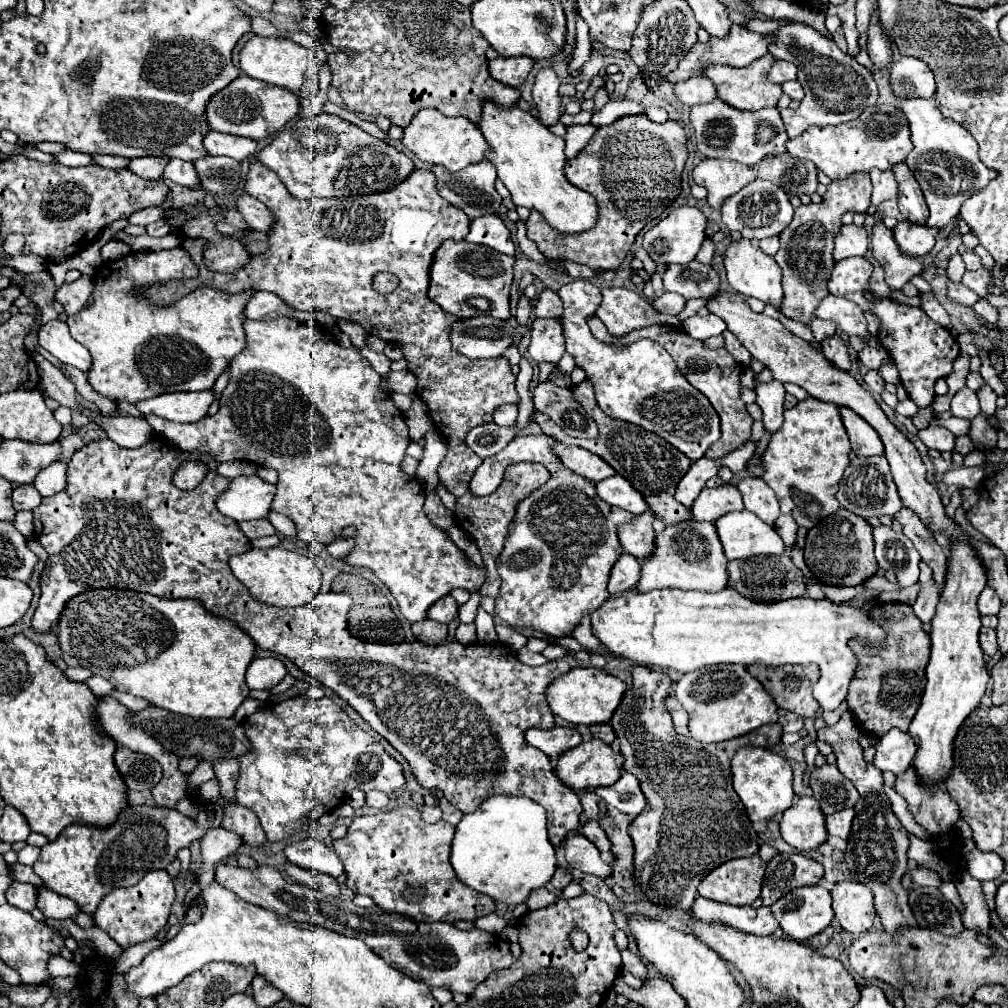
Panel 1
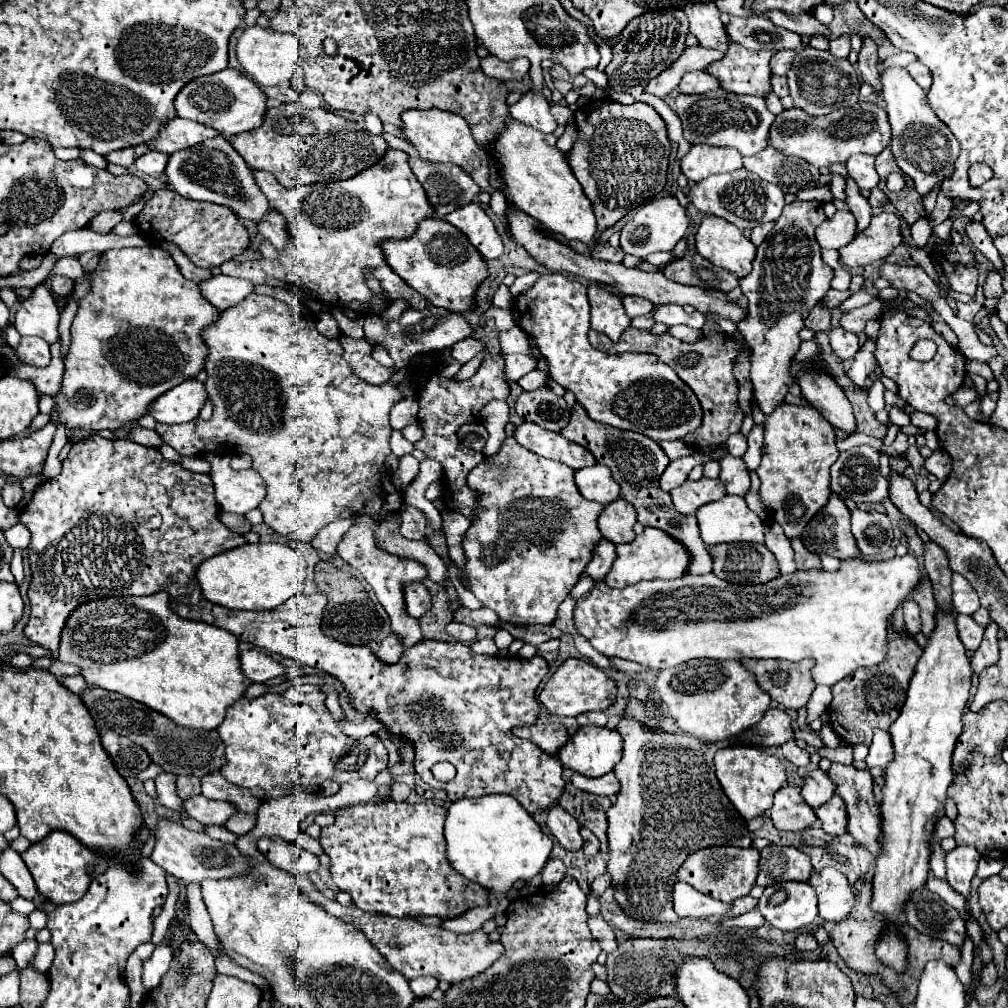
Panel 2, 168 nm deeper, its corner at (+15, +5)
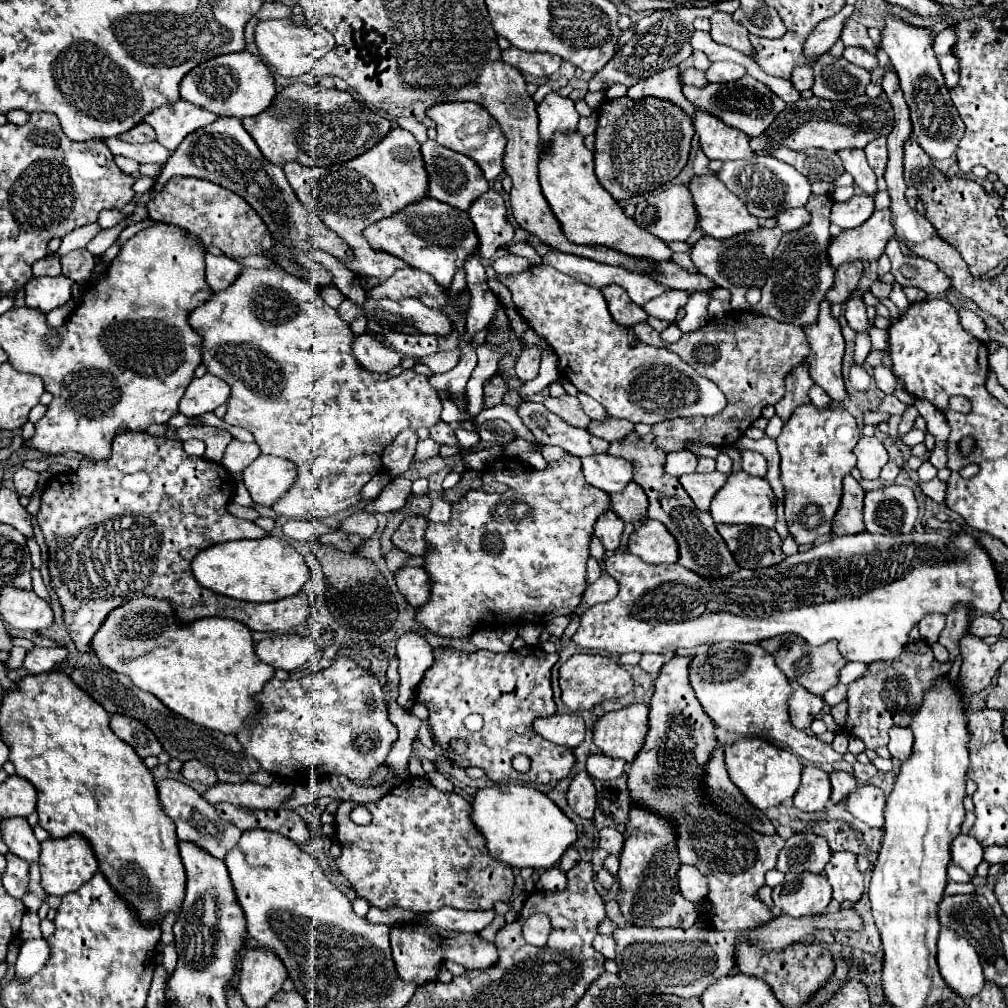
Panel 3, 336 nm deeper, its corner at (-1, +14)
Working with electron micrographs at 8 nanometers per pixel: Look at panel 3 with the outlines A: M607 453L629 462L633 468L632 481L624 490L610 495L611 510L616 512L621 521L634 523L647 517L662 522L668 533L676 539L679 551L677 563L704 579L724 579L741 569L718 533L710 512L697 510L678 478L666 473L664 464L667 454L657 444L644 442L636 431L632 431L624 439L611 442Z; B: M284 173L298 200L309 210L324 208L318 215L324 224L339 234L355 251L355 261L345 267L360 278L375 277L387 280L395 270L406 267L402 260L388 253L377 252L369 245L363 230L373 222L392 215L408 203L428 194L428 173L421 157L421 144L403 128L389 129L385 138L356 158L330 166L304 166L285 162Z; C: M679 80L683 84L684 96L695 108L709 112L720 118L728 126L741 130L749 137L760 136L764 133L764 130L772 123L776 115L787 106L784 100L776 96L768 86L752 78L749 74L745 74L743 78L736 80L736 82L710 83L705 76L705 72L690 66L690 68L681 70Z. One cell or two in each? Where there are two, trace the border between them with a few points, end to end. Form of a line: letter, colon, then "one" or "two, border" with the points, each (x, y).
A: two, border (632, 481), (639, 485), (647, 497), (647, 516)
B: one
C: two, border (710, 83), (706, 86), (683, 85)

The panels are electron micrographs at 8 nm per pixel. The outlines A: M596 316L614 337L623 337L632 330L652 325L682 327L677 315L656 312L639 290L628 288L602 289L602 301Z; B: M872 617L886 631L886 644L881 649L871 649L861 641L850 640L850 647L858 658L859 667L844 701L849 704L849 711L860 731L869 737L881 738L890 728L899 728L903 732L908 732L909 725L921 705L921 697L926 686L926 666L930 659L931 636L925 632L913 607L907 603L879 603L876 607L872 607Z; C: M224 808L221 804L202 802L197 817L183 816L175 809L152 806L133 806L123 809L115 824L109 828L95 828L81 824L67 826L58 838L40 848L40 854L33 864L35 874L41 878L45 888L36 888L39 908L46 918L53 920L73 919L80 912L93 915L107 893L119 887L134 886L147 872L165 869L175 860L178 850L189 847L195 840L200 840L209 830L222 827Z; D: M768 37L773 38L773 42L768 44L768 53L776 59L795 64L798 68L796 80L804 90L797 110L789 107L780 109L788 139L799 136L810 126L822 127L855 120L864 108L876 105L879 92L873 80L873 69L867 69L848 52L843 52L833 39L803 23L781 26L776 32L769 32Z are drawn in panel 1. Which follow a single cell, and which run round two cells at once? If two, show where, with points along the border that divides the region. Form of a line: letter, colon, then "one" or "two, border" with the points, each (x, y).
A: one
B: one
C: two, border (45, 888), (47, 887), (72, 899), (79, 911)
D: one

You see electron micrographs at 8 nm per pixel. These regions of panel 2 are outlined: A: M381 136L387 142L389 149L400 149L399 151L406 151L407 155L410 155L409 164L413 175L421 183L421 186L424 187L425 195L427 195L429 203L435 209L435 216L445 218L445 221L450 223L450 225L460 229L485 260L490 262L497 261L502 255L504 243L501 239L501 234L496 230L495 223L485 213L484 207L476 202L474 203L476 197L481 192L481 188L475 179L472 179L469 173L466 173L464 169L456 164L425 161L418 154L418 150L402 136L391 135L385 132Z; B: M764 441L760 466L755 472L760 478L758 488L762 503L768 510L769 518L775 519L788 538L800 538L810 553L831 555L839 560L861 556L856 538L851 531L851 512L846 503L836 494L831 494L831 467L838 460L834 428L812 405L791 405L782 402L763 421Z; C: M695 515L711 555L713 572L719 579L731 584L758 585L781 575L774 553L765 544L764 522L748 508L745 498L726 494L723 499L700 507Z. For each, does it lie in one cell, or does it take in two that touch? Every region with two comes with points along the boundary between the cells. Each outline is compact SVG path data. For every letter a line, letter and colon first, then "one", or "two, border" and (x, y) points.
A: two, border (473, 202), (468, 202), (450, 211), (444, 217)
B: two, border (831, 494), (805, 525), (799, 537)
C: two, border (764, 544), (741, 541), (721, 542), (707, 546)

